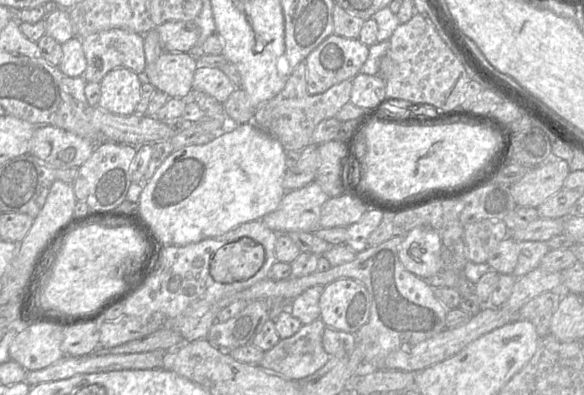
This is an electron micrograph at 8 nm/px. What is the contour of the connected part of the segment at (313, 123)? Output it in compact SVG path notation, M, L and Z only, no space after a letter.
M303 60L293 69L284 88L275 97L255 108L253 123L275 137L285 151L302 151L309 146L316 126L325 119L335 117L350 102L352 79L344 80L323 93L311 95L307 91L306 70L306 60Z

